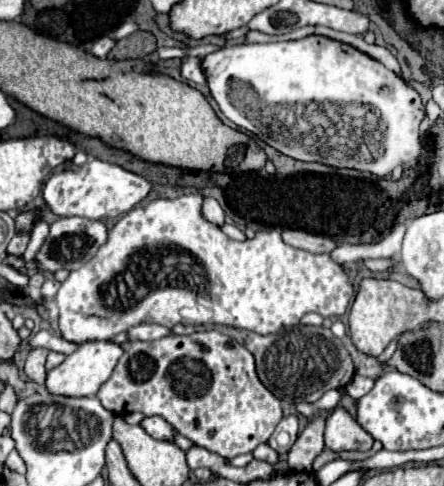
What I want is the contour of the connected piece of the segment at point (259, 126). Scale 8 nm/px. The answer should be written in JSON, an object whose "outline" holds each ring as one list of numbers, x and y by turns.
{"outline":[[321,35,265,45,227,45,203,57,203,67,211,95,223,115,237,127,297,161,319,161,331,167,359,169,385,177,397,165,413,167,423,151,419,123,425,117,425,109,419,93,379,61,351,45]]}

